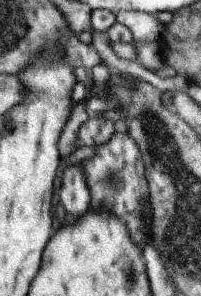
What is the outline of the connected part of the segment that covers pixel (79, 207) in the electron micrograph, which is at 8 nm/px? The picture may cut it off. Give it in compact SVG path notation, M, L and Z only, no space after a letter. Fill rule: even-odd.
M70 165L62 175L62 205L68 213L80 215L90 207L91 193L82 165Z

